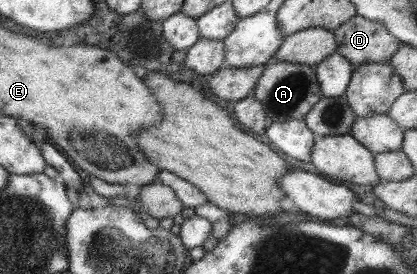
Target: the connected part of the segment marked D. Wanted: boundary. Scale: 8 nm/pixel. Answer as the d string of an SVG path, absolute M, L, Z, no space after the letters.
M360 16L348 18L334 31L336 52L353 66L383 62L388 63L401 42L387 32L383 23Z

